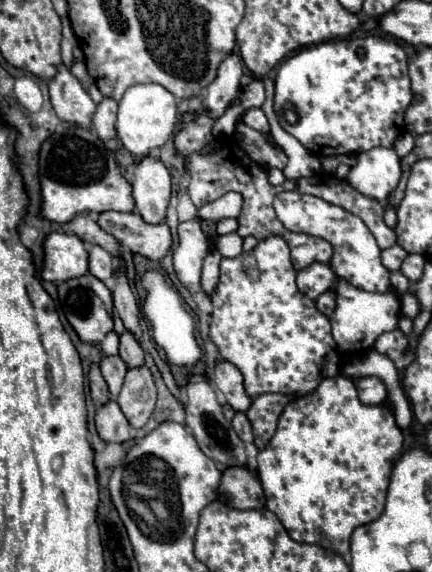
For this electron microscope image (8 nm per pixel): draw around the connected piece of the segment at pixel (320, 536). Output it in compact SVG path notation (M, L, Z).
M346 376L322 380L314 392L296 398L284 408L276 434L258 452L258 478L268 500L268 510L280 518L292 540L318 544L346 556L352 532L358 526L374 522L384 512L392 464L400 456L402 444L402 432L390 410L384 406L364 406L358 400L354 382Z

